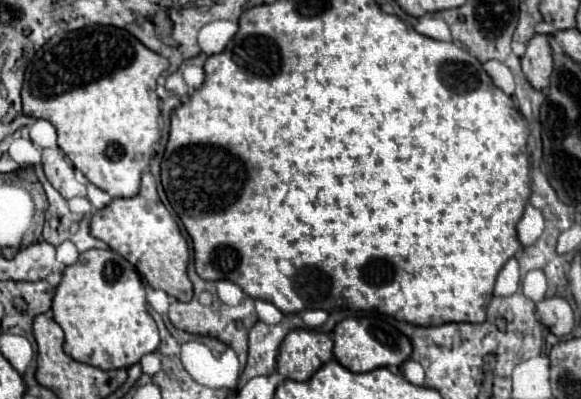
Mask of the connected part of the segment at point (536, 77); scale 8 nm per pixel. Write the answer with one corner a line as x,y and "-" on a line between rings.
534,35
530,39
528,51
522,55
522,71
534,89
544,91
550,85
552,49
546,35

